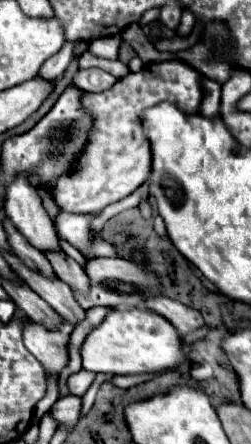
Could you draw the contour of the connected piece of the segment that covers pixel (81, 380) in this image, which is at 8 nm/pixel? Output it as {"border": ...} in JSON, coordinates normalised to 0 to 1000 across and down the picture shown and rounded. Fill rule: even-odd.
{"border":[[[323,831],[315,840],[283,845],[267,854],[267,872],[275,872],[275,890],[299,890],[299,894],[331,894],[331,885],[355,876],[355,867],[371,863],[378,845],[363,836],[339,836]]]}

